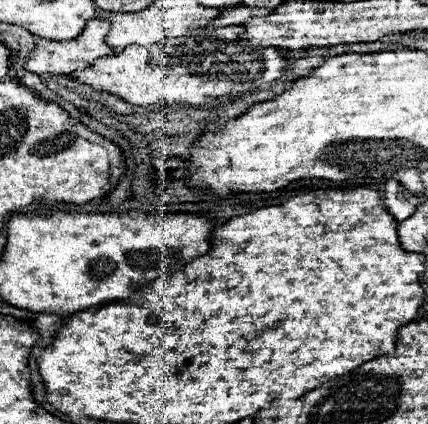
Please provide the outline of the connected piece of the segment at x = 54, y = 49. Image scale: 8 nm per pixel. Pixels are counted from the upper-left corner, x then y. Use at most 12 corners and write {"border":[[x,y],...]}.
{"border":[[92,18],[74,40],[36,40],[24,68],[70,74],[114,52],[106,18]]}

